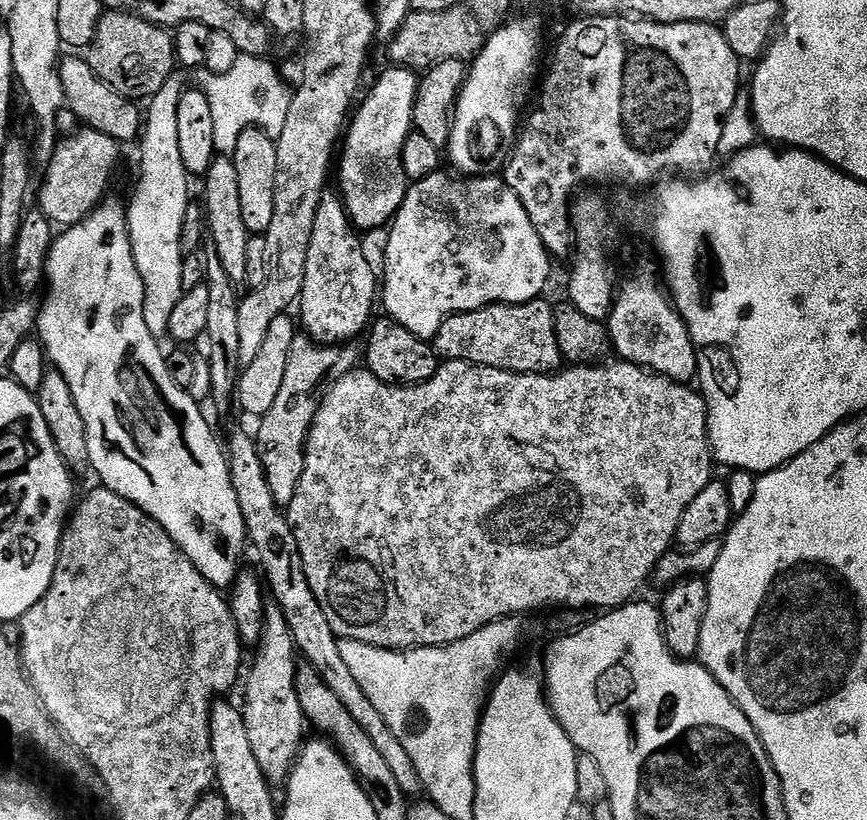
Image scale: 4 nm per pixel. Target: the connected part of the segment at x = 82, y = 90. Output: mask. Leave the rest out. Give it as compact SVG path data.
M68 54L61 59L60 77L62 78L62 90L64 91L64 102L67 111L73 112L81 121L83 127L93 128L117 142L124 140L135 141L142 132L142 108L137 101L128 99L127 96L118 94L94 70L87 59L80 54Z

